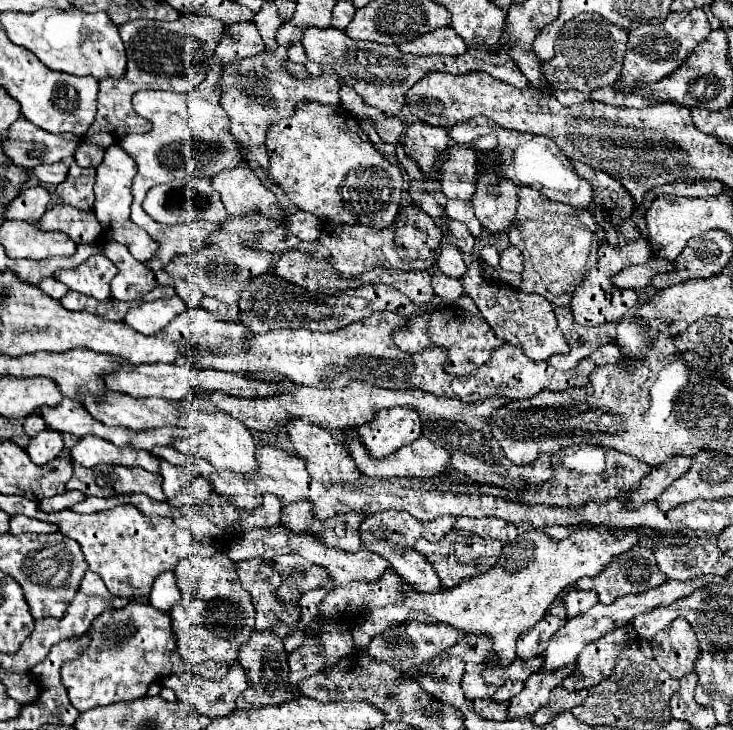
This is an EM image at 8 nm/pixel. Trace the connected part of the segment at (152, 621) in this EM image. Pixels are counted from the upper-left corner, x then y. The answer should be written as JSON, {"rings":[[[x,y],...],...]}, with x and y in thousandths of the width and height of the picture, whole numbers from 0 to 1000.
{"rings":[[[176,823],[171,832],[141,837],[124,853],[124,862],[113,870],[124,873],[124,884],[113,892],[113,900],[105,900],[102,905],[89,905],[83,911],[86,938],[91,944],[91,952],[94,952],[97,963],[108,974],[151,966],[151,963],[160,963],[160,960],[190,958],[201,949],[203,936],[217,933],[220,927],[228,927],[228,925],[236,925],[236,922],[247,922],[247,919],[255,916],[255,911],[250,908],[250,903],[244,900],[241,886],[239,886],[239,873],[236,873],[236,864],[233,864],[231,840],[214,837],[201,826]]]}

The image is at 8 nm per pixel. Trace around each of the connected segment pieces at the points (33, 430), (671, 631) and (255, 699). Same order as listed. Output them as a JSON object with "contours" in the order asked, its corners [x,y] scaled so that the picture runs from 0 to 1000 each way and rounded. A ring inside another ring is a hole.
{"contours":[[[[40,568],[40,571],[34,571],[34,579],[31,579],[31,590],[40,596],[40,599],[48,599],[50,593],[56,593],[59,588],[64,588],[64,582],[61,582],[61,577],[53,571],[53,568]]],[[[924,845],[907,864],[899,864],[891,878],[891,900],[915,927],[926,930],[948,914],[954,897],[951,873],[932,845]]],[[[345,864],[342,875],[326,886],[326,908],[337,922],[340,941],[323,955],[323,971],[375,966],[397,958],[397,938],[392,938],[392,892],[386,878],[381,878],[370,864]]]]}

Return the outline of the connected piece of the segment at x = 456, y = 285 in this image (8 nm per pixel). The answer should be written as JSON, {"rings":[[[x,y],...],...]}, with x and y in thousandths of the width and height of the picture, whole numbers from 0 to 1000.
{"rings":[[[596,371],[596,374],[588,377],[588,388],[591,388],[593,401],[596,401],[602,410],[613,412],[613,415],[618,415],[626,404],[632,404],[629,385],[626,385],[626,382],[618,382],[618,379],[610,379],[610,377],[604,377],[602,371]]]}

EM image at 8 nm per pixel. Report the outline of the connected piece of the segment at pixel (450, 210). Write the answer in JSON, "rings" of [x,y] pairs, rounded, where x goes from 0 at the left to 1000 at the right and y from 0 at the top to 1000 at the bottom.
{"rings":[[[613,273],[610,281],[607,281],[607,289],[610,289],[610,295],[613,295],[615,300],[634,305],[648,325],[656,322],[659,311],[653,308],[653,303],[651,303],[651,297],[648,297],[648,292],[645,292],[640,275],[615,275],[615,273]]]}

